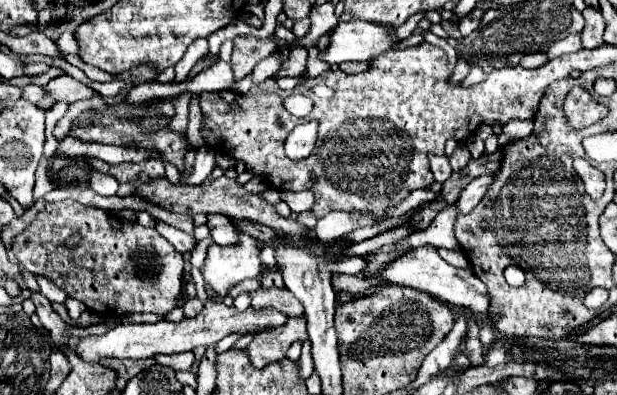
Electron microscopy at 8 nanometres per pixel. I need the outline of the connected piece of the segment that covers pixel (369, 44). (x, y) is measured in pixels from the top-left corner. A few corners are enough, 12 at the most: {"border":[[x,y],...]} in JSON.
{"border":[[339,21],[321,61],[371,61],[401,39],[389,25]]}

